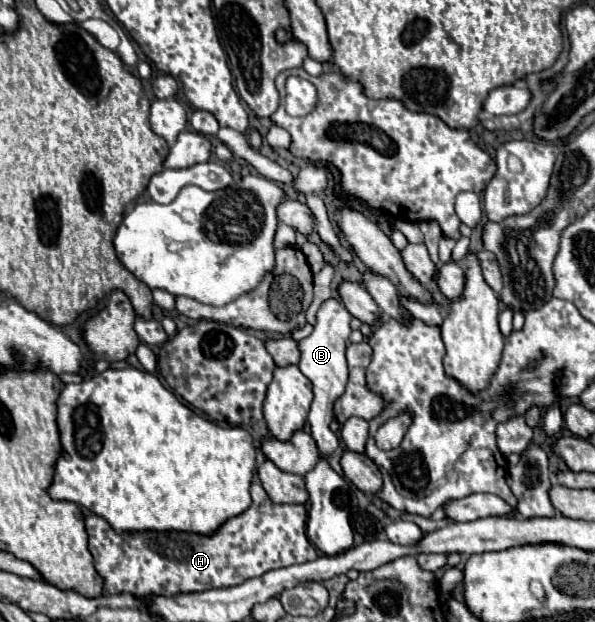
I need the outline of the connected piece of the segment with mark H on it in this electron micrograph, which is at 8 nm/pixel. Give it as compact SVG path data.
M259 483L251 485L251 507L227 519L215 533L199 535L189 531L129 531L117 533L99 515L85 519L89 551L97 573L103 577L103 591L109 595L177 595L197 593L213 587L233 587L247 579L261 577L271 569L313 561L315 545L307 539L303 505L273 503Z

